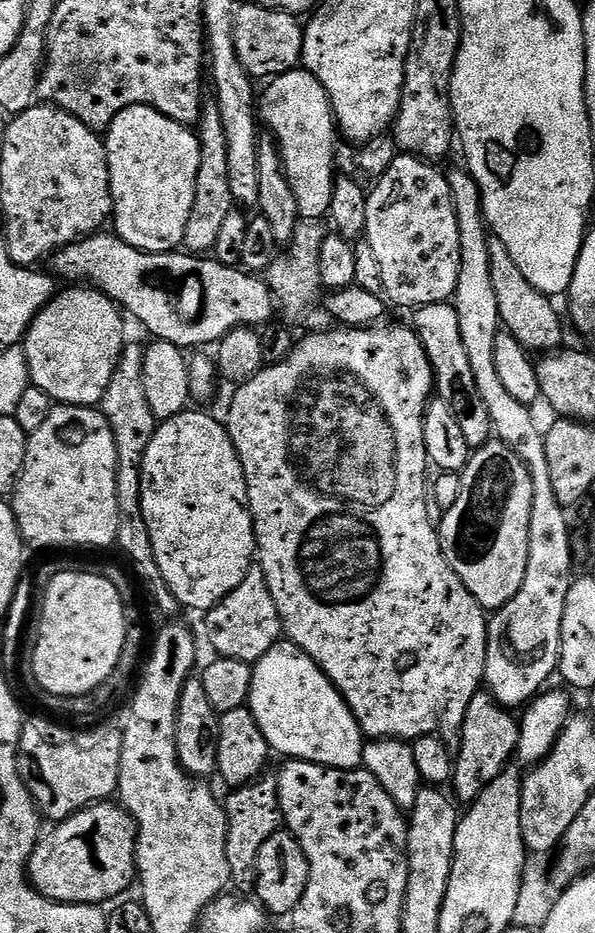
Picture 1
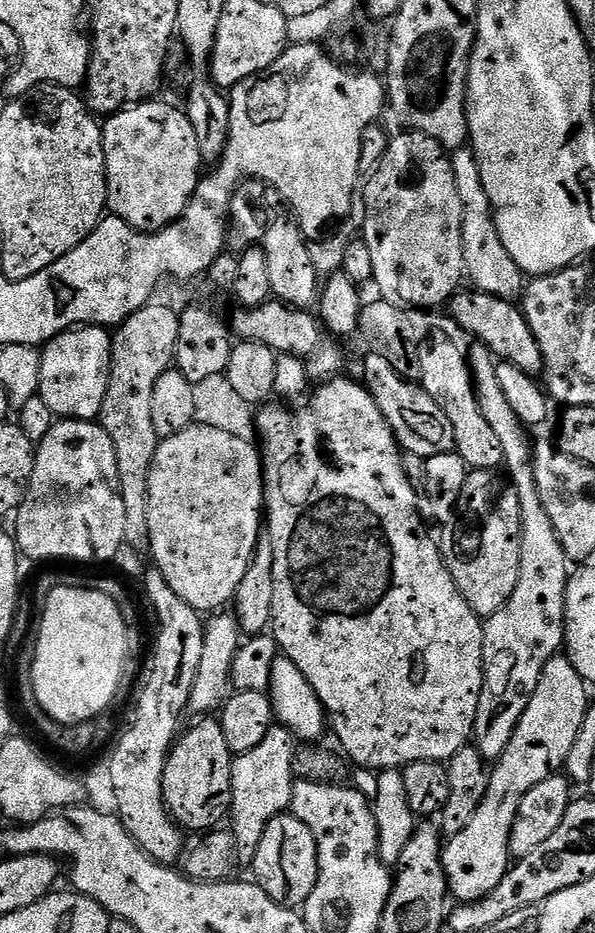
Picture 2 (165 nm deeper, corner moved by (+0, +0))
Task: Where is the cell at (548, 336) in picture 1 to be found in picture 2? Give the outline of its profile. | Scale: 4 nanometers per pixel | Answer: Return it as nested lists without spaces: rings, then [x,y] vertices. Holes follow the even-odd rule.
[[[465,146],[455,149],[450,159],[458,199],[462,201],[462,258],[465,277],[469,281],[472,279],[471,287],[475,291],[490,294],[494,298],[519,301],[524,295],[526,277],[518,262],[510,258],[506,246],[502,246],[502,238],[498,238],[498,226],[494,222],[486,186],[482,186],[482,170],[478,170],[476,156],[471,147]]]

